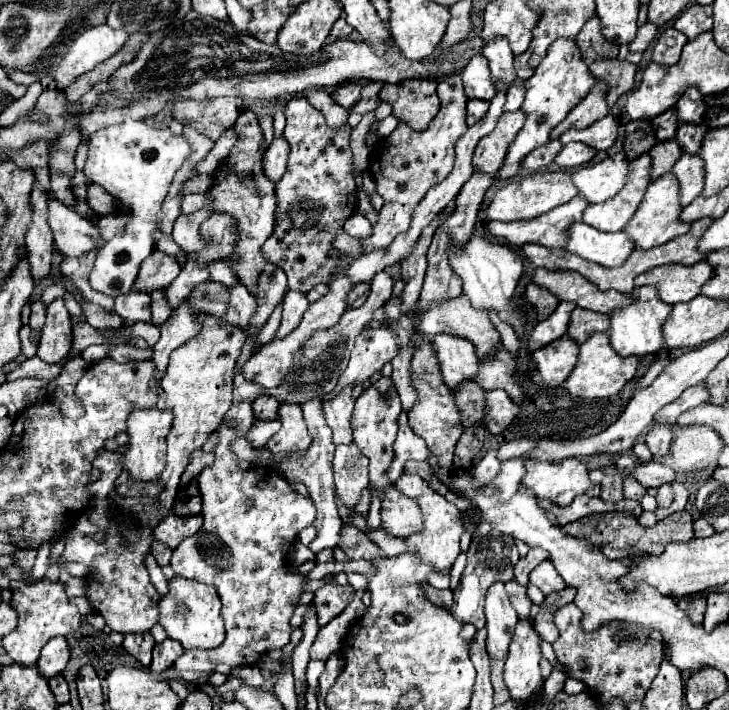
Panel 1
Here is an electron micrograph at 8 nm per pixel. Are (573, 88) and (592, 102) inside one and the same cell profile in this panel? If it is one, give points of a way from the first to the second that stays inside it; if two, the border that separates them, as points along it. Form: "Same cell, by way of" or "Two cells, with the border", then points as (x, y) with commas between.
Two cells, with the border (550, 140), (551, 131), (568, 116), (570, 110), (575, 108), (600, 80)

